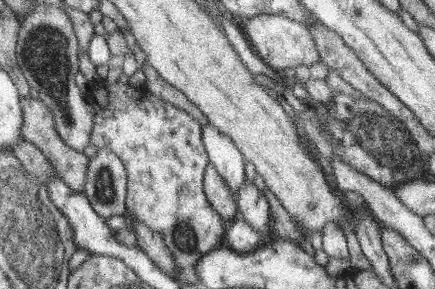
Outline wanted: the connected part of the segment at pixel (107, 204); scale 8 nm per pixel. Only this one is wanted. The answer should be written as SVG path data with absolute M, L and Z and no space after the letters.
M99 149L89 158L85 179L85 196L101 217L126 214L127 170L115 152Z

